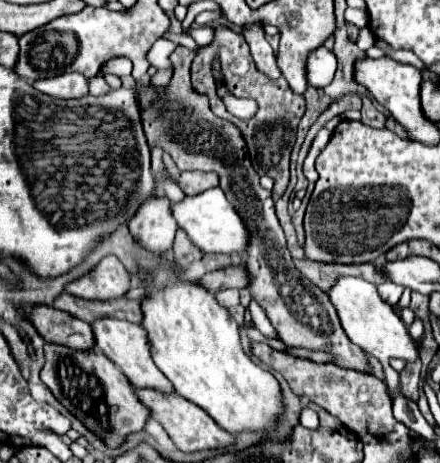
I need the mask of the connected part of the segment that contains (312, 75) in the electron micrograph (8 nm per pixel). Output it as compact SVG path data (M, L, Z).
M317 47L307 55L305 71L307 71L307 83L315 89L323 89L333 81L337 69L337 59L335 55L325 47Z

